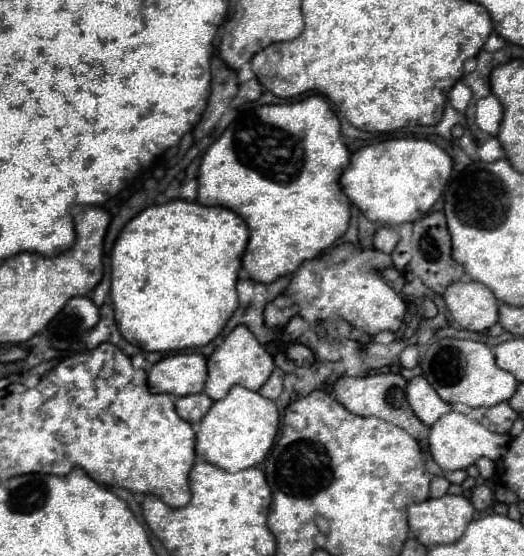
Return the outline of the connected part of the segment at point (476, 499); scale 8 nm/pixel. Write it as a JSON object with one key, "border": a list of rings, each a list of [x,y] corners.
{"border":[[[479,484],[473,488],[473,494],[471,494],[471,502],[477,510],[485,510],[487,506],[493,504],[493,492],[489,486],[485,484]]]}

